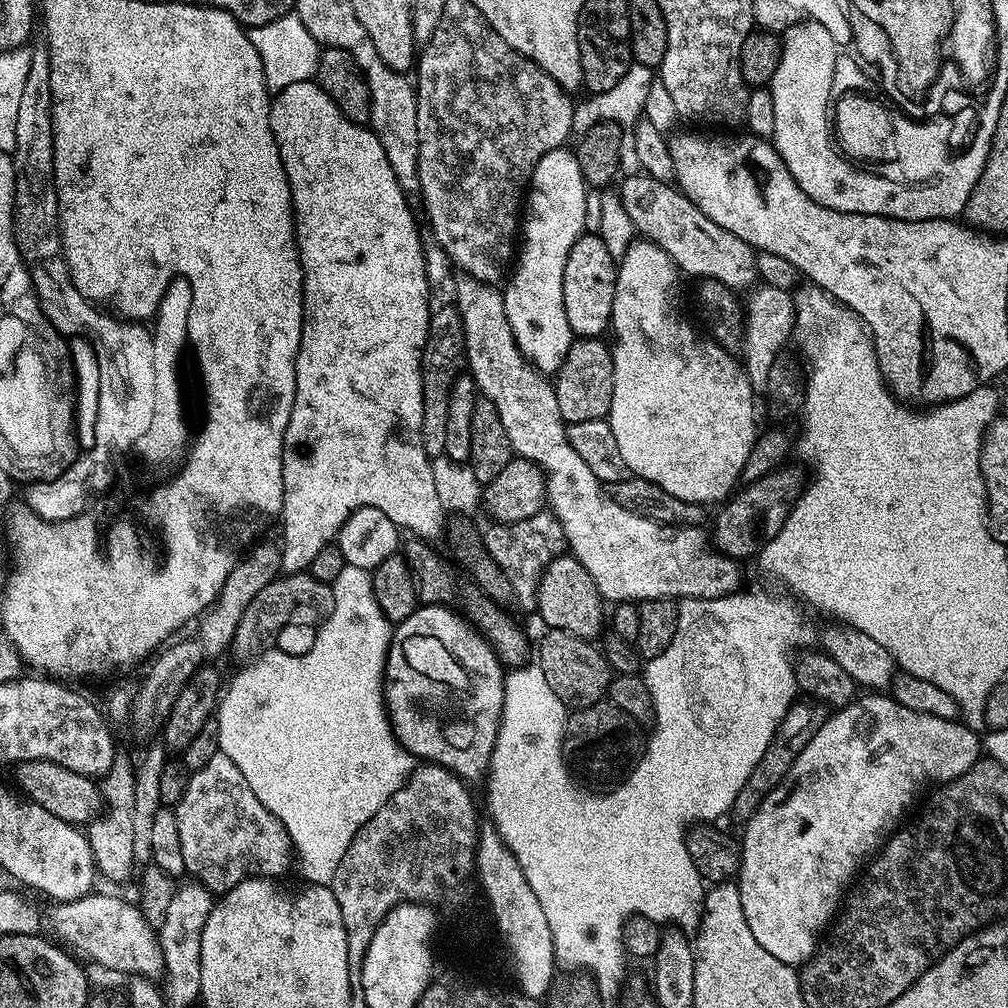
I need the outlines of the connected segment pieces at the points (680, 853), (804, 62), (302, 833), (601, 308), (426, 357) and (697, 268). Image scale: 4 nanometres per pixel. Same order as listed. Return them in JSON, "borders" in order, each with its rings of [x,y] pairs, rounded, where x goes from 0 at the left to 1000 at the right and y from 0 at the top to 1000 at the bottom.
{"borders":[[[[731,585],[724,588],[722,591],[713,591],[710,595],[684,595],[682,593],[674,596],[675,608],[673,609],[673,625],[669,629],[669,633],[665,637],[665,641],[661,641],[661,645],[657,645],[657,649],[646,652],[642,656],[641,662],[637,667],[637,674],[639,679],[645,685],[645,692],[647,693],[647,708],[649,711],[649,719],[651,718],[651,727],[643,734],[643,754],[632,753],[630,755],[627,767],[624,768],[623,773],[611,783],[610,786],[594,787],[590,784],[580,784],[569,773],[563,761],[560,758],[560,743],[558,741],[562,726],[562,700],[554,692],[554,688],[550,688],[546,677],[542,677],[542,669],[538,669],[538,665],[534,661],[522,663],[523,661],[512,661],[501,670],[500,673],[500,695],[498,696],[498,712],[496,713],[496,723],[494,724],[494,732],[492,739],[488,745],[488,751],[484,757],[484,768],[482,771],[482,779],[484,778],[484,806],[488,809],[487,816],[492,822],[492,826],[496,828],[502,835],[502,839],[510,847],[510,851],[514,851],[514,859],[518,859],[518,867],[522,867],[522,875],[526,875],[526,883],[530,883],[530,888],[534,890],[534,895],[538,899],[539,905],[542,907],[542,915],[546,918],[546,927],[550,931],[550,942],[552,943],[552,955],[557,961],[560,960],[580,960],[582,967],[589,973],[596,989],[603,990],[603,988],[611,988],[615,984],[615,975],[619,972],[619,952],[621,953],[621,945],[619,942],[619,917],[622,913],[626,913],[628,909],[640,909],[641,912],[649,914],[649,916],[656,919],[674,919],[680,926],[687,927],[694,920],[694,911],[698,907],[698,887],[697,880],[690,881],[692,878],[692,870],[690,867],[690,860],[685,851],[685,843],[683,842],[683,826],[685,822],[691,815],[710,815],[713,810],[721,811],[726,805],[726,797],[732,791],[736,780],[740,779],[740,774],[744,772],[744,768],[748,765],[748,760],[752,760],[761,741],[764,740],[769,726],[773,722],[773,718],[781,710],[781,706],[787,700],[791,693],[792,680],[790,677],[790,664],[788,662],[788,651],[786,655],[786,646],[789,643],[794,643],[802,635],[802,619],[798,616],[798,611],[785,599],[782,595],[773,595],[770,591],[765,591],[762,587],[738,587],[739,585]]],[[[799,20],[777,33],[774,61],[764,84],[768,97],[768,133],[764,138],[772,153],[780,161],[794,188],[808,200],[823,208],[886,214],[892,218],[921,217],[923,208],[935,205],[925,195],[917,190],[901,190],[897,186],[881,183],[881,178],[872,170],[852,171],[849,168],[852,166],[831,150],[823,130],[823,104],[827,99],[824,79],[830,55],[831,45],[827,38],[823,38],[819,26],[812,22]]],[[[342,560],[339,569],[335,569],[335,573],[328,581],[330,606],[326,607],[320,618],[316,620],[312,643],[306,649],[300,649],[299,652],[288,652],[275,645],[259,647],[249,658],[239,662],[242,664],[227,679],[225,676],[212,707],[212,713],[216,718],[217,745],[224,752],[228,752],[228,756],[232,756],[236,764],[240,764],[248,784],[256,788],[256,796],[260,796],[260,800],[264,800],[264,804],[271,806],[280,815],[284,827],[290,833],[292,849],[296,857],[298,853],[298,865],[302,868],[301,872],[308,877],[324,878],[328,878],[347,835],[355,827],[358,819],[371,807],[379,804],[383,795],[396,782],[400,782],[401,777],[411,765],[411,751],[394,736],[389,726],[389,718],[385,714],[385,704],[381,701],[381,658],[385,652],[385,643],[389,639],[391,619],[390,616],[381,612],[375,601],[375,593],[371,593],[368,566],[364,563]]],[[[580,232],[565,244],[565,256],[562,256],[562,268],[558,280],[558,292],[562,300],[562,319],[571,335],[595,335],[604,328],[611,291],[612,255],[601,248],[601,240],[594,232]]],[[[451,304],[434,305],[425,321],[423,343],[419,347],[419,438],[426,454],[440,452],[442,442],[442,414],[446,408],[446,387],[462,365],[460,324]]],[[[642,173],[620,174],[614,183],[614,205],[625,216],[628,227],[661,248],[680,275],[711,278],[727,288],[742,288],[751,281],[750,247],[736,240],[732,232],[716,228],[712,220],[704,220],[704,216],[700,216],[700,212],[696,212],[696,208],[692,208],[692,204],[672,186]]]]}

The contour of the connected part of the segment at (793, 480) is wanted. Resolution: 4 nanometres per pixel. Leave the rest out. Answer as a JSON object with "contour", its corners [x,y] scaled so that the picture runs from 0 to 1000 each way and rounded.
{"contour":[[[782,463],[764,468],[746,480],[738,480],[713,505],[715,508],[710,512],[710,525],[704,528],[709,547],[725,552],[731,558],[738,558],[741,552],[749,553],[754,545],[759,544],[769,534],[772,526],[776,526],[786,501],[790,499],[796,487],[793,470]]]}

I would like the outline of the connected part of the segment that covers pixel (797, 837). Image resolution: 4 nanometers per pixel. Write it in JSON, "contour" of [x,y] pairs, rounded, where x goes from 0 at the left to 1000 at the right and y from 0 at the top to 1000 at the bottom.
{"contour":[[[857,688],[837,702],[828,703],[818,713],[811,727],[804,732],[800,742],[791,749],[791,754],[784,760],[783,766],[760,788],[759,794],[755,796],[748,809],[741,813],[736,821],[738,823],[738,838],[735,836],[732,841],[734,846],[732,880],[736,887],[736,907],[740,907],[740,916],[744,918],[744,927],[748,927],[752,938],[758,939],[763,946],[768,946],[768,950],[772,950],[772,954],[787,958],[799,956],[814,936],[815,926],[826,916],[827,910],[830,908],[831,901],[828,901],[825,896],[833,888],[835,888],[834,890],[838,888],[837,880],[841,876],[843,876],[842,878],[846,876],[850,866],[880,837],[882,829],[890,824],[891,818],[894,816],[892,813],[896,812],[897,805],[900,804],[901,797],[908,792],[909,786],[915,785],[920,778],[936,780],[941,774],[949,774],[951,770],[958,768],[958,764],[965,762],[973,750],[973,731],[961,722],[959,717],[953,716],[951,713],[939,714],[923,708],[915,708],[911,704],[903,704],[903,700],[895,700],[892,694],[881,688]]]}

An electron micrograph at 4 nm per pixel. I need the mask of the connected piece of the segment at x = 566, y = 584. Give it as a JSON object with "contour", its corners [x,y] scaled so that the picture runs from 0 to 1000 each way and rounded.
{"contour":[[[566,550],[549,552],[548,557],[541,562],[539,569],[536,570],[536,580],[532,582],[531,606],[536,607],[537,613],[545,619],[543,622],[548,625],[566,627],[567,630],[575,631],[584,637],[590,636],[592,634],[590,631],[594,632],[600,626],[598,623],[601,623],[599,602],[601,602],[601,596],[589,581],[589,573],[581,569],[581,562],[577,562],[577,558],[573,558]]]}

